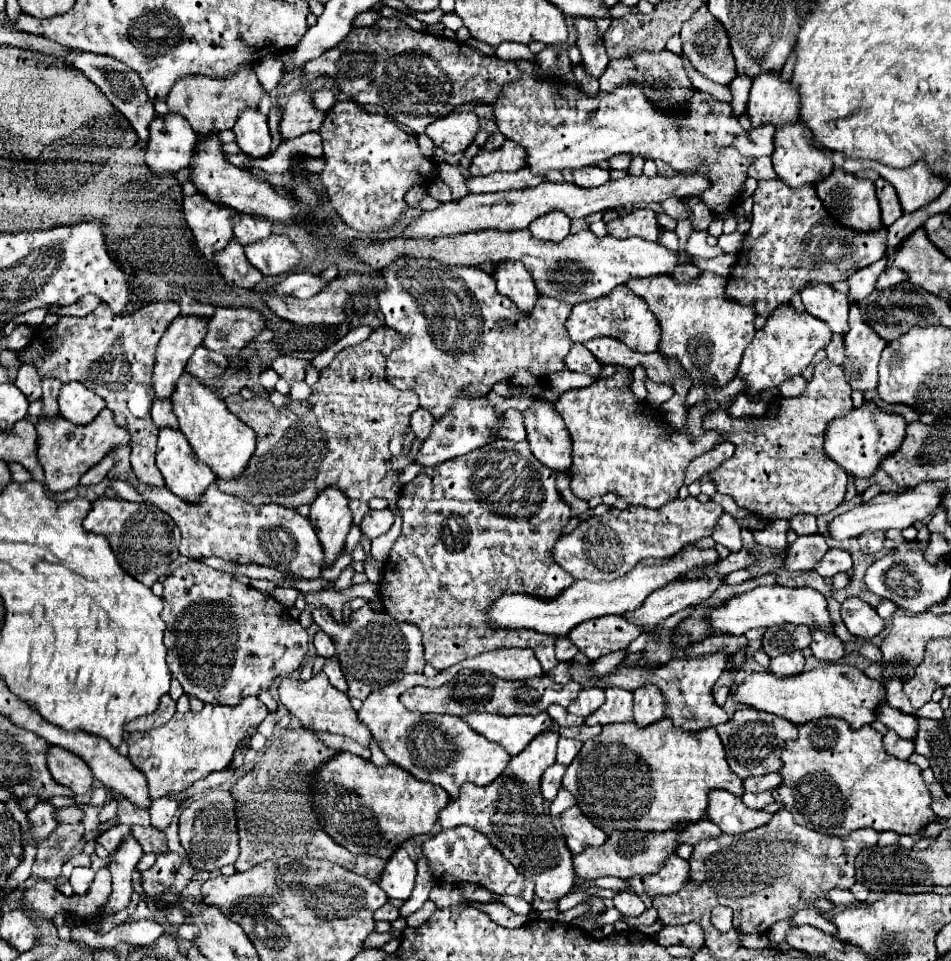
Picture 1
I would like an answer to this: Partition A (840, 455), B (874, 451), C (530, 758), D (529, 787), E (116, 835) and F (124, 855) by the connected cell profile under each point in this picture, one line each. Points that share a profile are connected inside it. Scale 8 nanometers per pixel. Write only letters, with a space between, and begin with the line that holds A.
A B
C D
E
F

